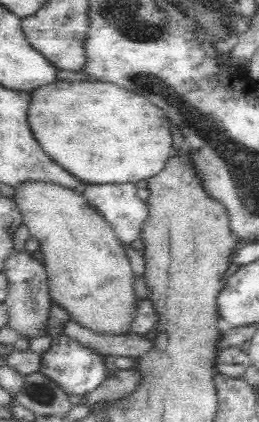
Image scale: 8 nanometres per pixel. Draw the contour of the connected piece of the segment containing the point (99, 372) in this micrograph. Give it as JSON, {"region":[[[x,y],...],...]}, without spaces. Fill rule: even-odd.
{"region":[[[52,335],[49,349],[40,354],[39,371],[55,381],[65,394],[79,396],[97,388],[108,375],[107,363],[102,355],[71,341],[64,335]]]}

